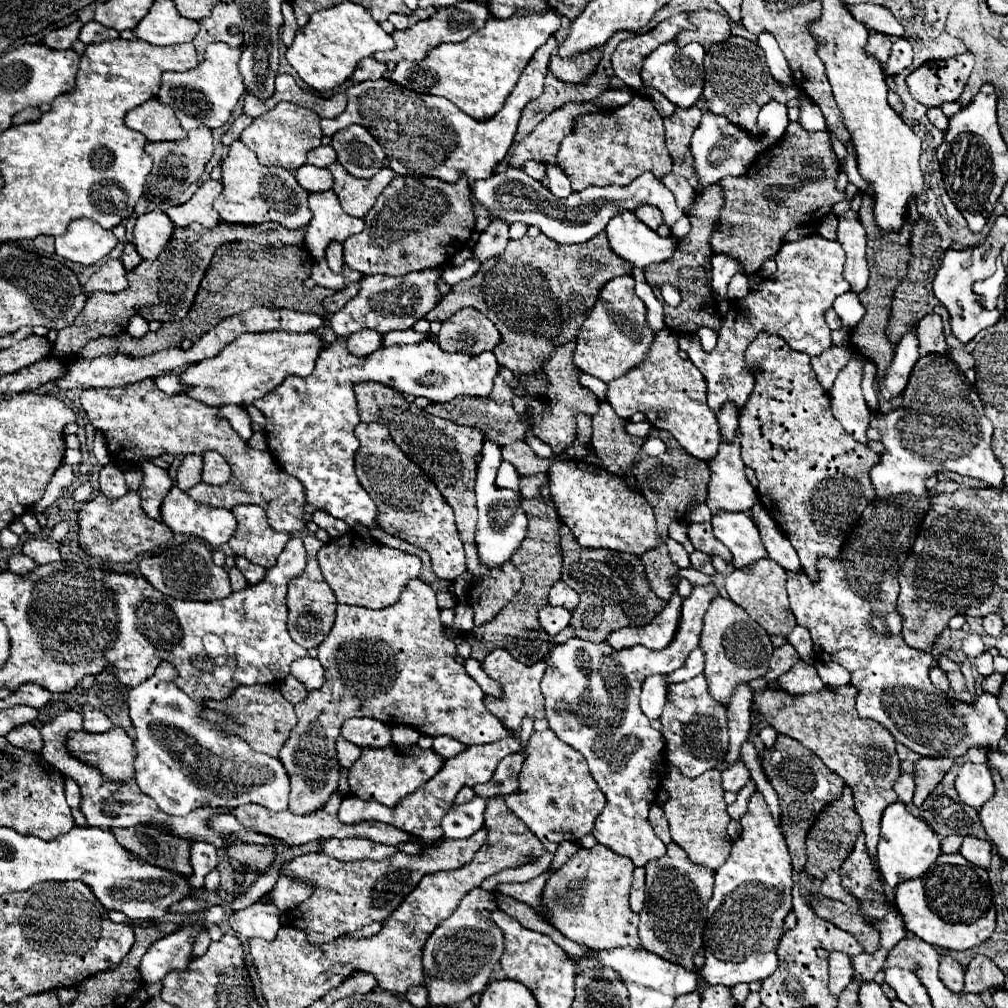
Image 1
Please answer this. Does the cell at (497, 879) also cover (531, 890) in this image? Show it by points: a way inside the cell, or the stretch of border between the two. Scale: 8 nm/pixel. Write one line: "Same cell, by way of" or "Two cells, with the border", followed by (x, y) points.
Two cells, with the border (497, 892), (498, 887), (504, 883), (525, 883), (530, 881), (530, 879), (534, 879), (534, 877), (538, 877), (546, 869), (551, 868)

